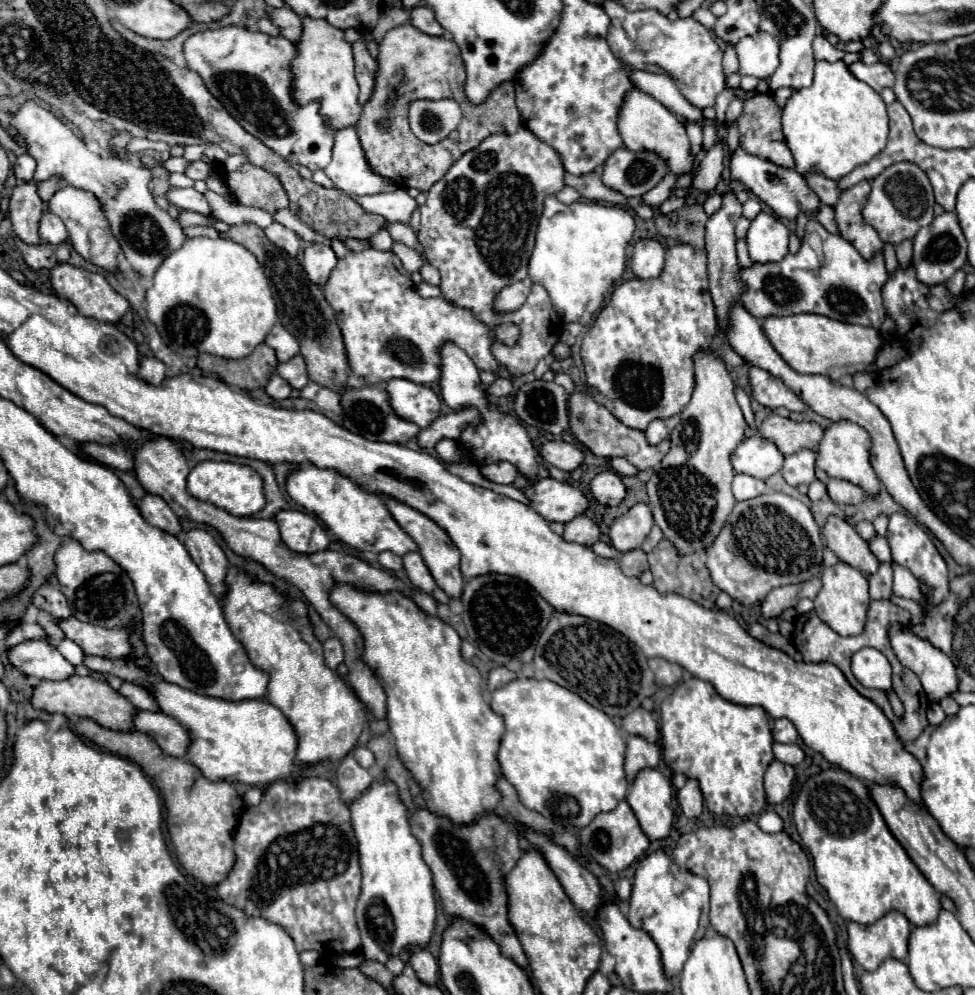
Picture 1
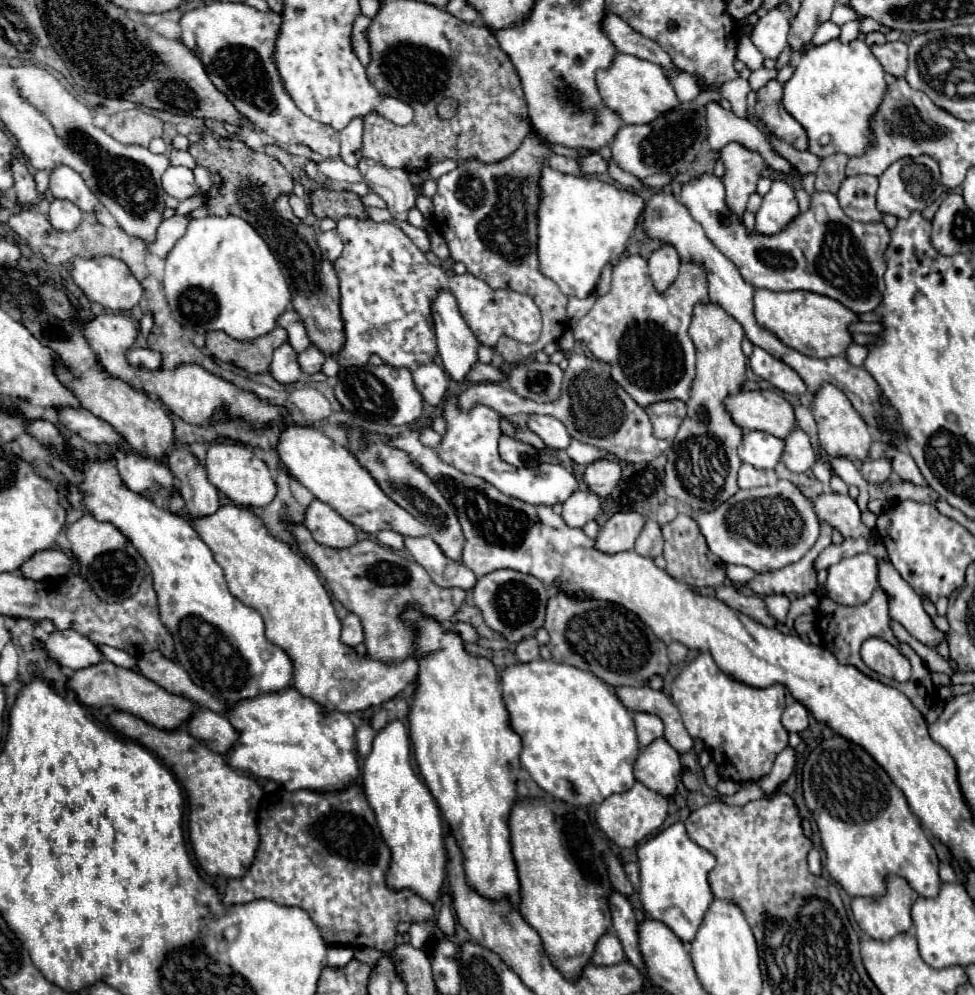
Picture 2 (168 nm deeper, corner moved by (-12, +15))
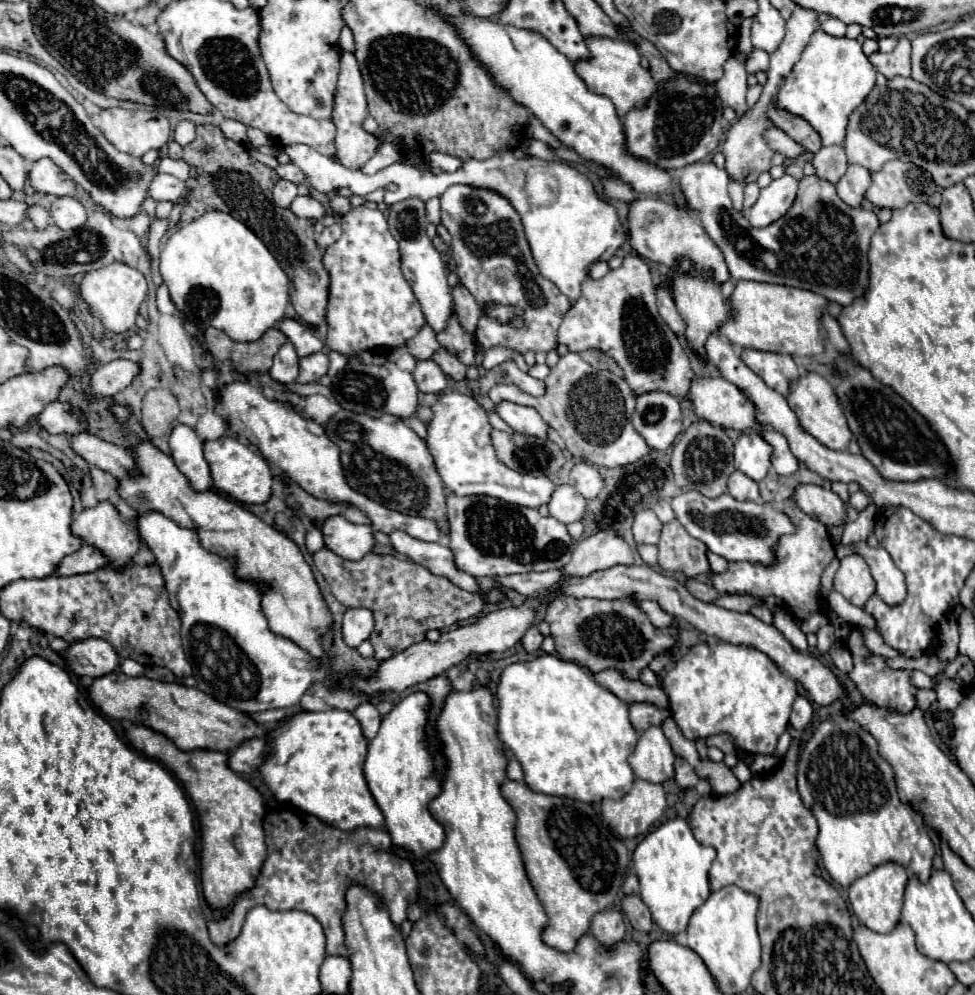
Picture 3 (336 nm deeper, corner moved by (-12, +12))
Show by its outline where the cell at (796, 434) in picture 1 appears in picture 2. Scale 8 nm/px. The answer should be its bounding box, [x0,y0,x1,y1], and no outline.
[726,391,796,437]

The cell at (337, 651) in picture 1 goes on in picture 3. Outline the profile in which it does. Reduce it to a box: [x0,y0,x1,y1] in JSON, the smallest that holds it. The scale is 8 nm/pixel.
[342,608,374,648]

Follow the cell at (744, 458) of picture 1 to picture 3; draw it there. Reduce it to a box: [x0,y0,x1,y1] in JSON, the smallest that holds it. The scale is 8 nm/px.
[734,434,772,482]

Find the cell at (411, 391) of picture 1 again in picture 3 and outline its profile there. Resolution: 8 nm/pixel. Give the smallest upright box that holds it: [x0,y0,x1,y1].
[412,360,446,392]

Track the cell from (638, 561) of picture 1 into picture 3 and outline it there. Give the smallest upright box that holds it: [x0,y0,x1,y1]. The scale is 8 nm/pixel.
[632,510,662,544]

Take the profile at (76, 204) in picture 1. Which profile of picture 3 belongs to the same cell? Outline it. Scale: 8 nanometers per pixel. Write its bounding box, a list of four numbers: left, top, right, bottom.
[28,158,78,196]

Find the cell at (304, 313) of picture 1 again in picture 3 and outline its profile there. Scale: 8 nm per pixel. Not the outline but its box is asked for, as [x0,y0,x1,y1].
[180,126,328,326]

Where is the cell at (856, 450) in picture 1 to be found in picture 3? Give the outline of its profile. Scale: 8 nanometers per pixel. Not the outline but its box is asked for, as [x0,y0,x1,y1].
[786,372,852,450]

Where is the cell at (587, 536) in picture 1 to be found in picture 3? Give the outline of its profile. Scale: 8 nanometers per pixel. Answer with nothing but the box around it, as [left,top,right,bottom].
[548,484,586,524]

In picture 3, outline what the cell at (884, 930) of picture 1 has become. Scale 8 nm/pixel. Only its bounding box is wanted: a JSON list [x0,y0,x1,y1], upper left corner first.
[848,862,908,932]

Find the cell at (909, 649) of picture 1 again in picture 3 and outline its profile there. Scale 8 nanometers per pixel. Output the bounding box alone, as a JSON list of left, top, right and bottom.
[836,542,906,604]

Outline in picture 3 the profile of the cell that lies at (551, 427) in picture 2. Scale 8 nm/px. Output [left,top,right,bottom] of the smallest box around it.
[494,402,548,438]

